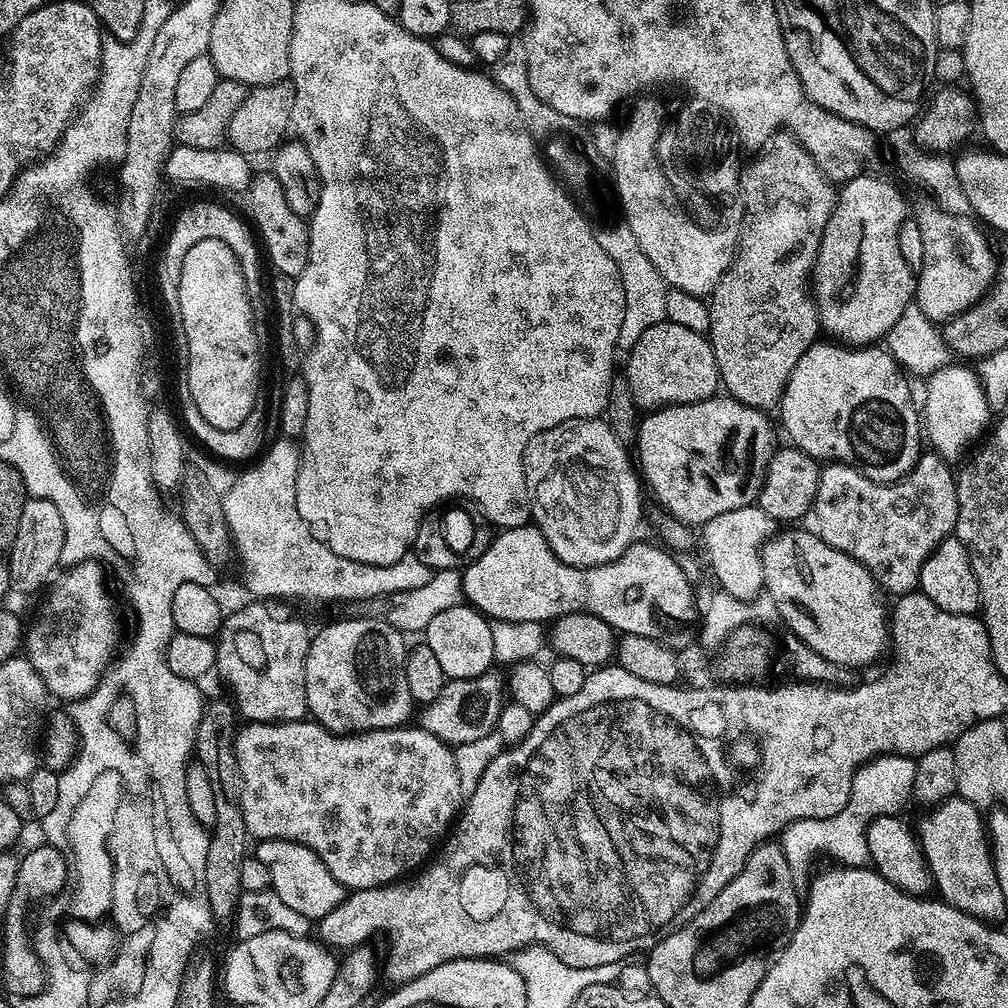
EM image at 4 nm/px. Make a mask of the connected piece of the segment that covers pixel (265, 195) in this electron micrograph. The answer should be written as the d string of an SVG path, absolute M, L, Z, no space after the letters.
M271 170L257 171L248 187L246 199L248 199L248 208L252 211L251 223L254 228L256 223L256 228L260 231L259 243L262 245L267 263L269 260L281 276L293 278L300 276L302 270L306 270L310 254L309 225L305 217L294 214L294 210L290 210L290 205L286 202L286 194L282 191L276 175Z

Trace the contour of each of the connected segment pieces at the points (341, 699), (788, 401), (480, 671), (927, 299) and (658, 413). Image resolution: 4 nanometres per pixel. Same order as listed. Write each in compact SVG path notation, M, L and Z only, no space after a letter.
M382 618L376 620L340 620L337 624L328 624L320 633L312 636L312 641L306 654L306 702L311 719L321 724L327 732L337 734L363 734L366 732L377 732L383 728L398 728L409 723L414 709L414 701L410 694L410 682L406 682L406 647L404 648L405 633L400 632L394 626L390 626Z
M832 343L811 344L806 354L798 358L798 366L794 366L790 374L778 405L780 420L792 439L789 441L818 462L850 464L874 482L894 484L916 465L917 458L922 455L922 416L918 404L912 401L909 377L883 347Z
M464 602L437 614L422 636L430 650L434 650L448 680L473 680L476 676L485 675L491 669L488 667L492 659L498 655L494 628L489 617Z
M941 210L928 212L920 220L920 244L924 247L924 265L918 268L914 303L921 308L926 318L933 322L947 322L966 311L980 297L984 296L993 279L994 260L983 234L966 220L965 215L951 215Z
M727 394L711 396L693 404L669 404L641 415L634 441L634 460L643 483L652 487L656 500L673 520L702 526L726 510L755 505L760 499L766 466L774 451L772 424L765 413L750 408Z

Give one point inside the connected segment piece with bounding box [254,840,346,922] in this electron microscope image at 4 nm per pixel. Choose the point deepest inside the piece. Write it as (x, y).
(300, 879)

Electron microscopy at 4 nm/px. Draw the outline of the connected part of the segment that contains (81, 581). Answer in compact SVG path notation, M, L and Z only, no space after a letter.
M91 558L71 565L65 571L68 573L64 577L61 575L47 589L48 597L32 628L30 624L26 632L27 659L42 674L49 693L53 697L61 696L64 702L81 700L90 695L118 652L116 608L104 585L103 571L105 569Z

